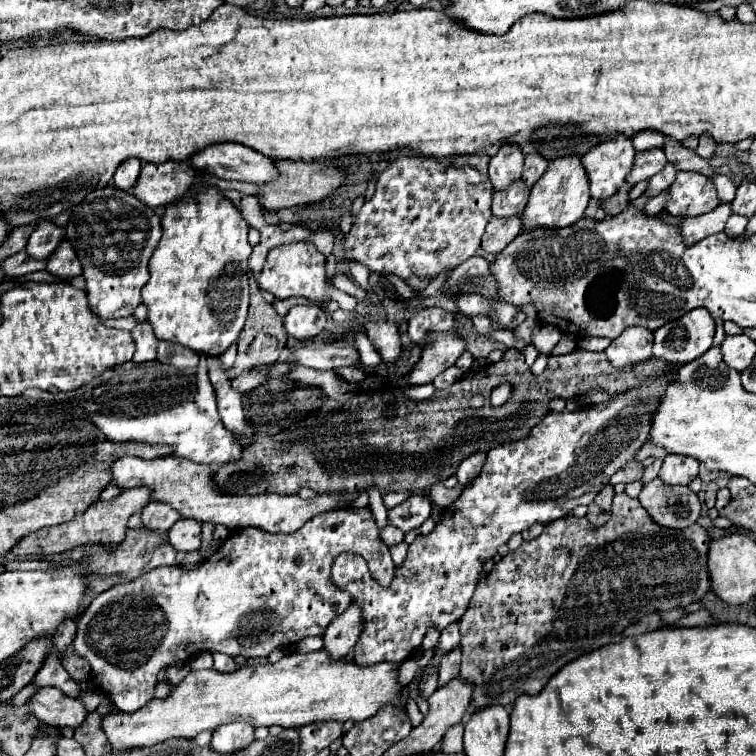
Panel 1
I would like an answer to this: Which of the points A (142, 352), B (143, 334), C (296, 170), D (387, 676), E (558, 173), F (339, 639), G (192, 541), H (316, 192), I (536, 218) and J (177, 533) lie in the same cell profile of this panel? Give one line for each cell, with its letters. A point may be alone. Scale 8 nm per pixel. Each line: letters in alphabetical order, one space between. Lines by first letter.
A B
C H
D
E I
F
G J

